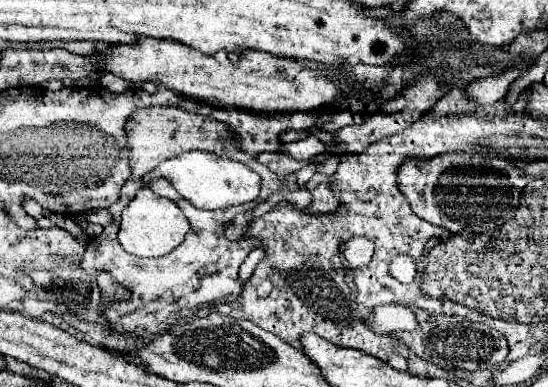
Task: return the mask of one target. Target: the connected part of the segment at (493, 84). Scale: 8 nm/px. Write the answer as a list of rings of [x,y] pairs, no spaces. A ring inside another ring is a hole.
[[[519,66],[515,70],[509,70],[509,72],[501,74],[501,76],[489,76],[489,78],[475,80],[467,88],[467,94],[477,104],[493,104],[493,102],[497,102],[499,98],[503,98],[507,94],[509,84],[519,76],[521,70],[525,70],[525,68]]]

